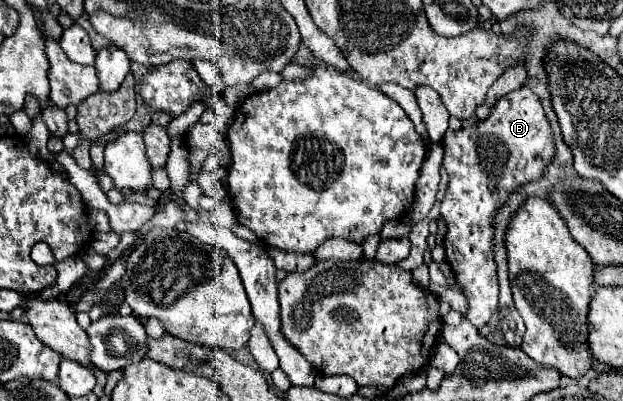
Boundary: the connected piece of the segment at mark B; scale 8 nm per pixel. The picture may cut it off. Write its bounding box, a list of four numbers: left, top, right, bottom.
[440,86,554,328]

